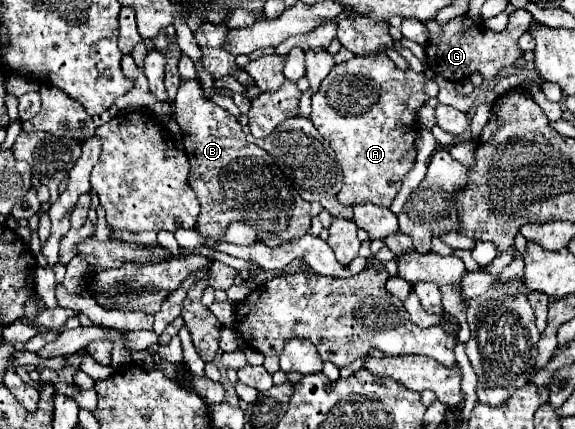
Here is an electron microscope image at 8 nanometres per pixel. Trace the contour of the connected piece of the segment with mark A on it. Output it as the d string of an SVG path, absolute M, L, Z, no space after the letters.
M370 54L370 56L354 56L350 58L348 62L344 64L338 64L332 68L332 72L328 74L328 80L324 80L324 84L320 84L320 92L316 92L312 96L312 114L310 114L310 120L314 122L314 126L318 128L320 136L334 148L334 154L336 154L336 160L342 168L342 190L338 192L338 202L340 204L346 204L346 206L356 206L356 204L366 204L366 202L372 202L376 206L382 206L382 208L388 208L392 204L392 200L396 198L400 186L402 186L402 178L414 168L414 162L416 162L416 146L414 146L414 140L418 136L418 110L426 104L426 100L430 98L426 92L424 92L424 86L426 86L426 76L422 72L414 72L414 70L400 70L386 54Z

